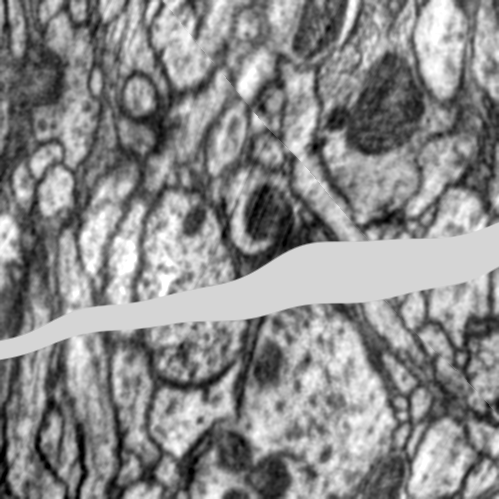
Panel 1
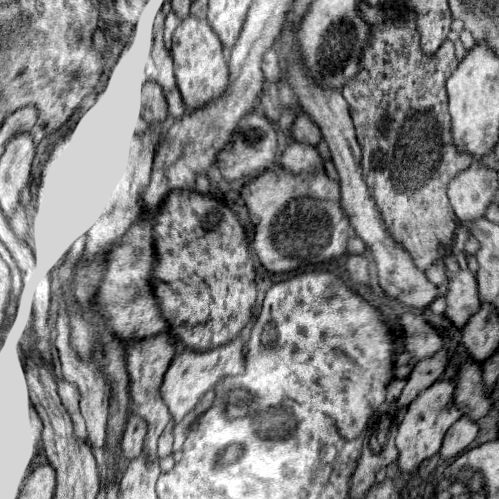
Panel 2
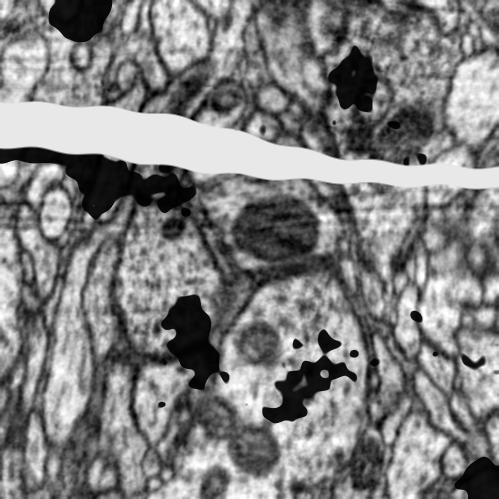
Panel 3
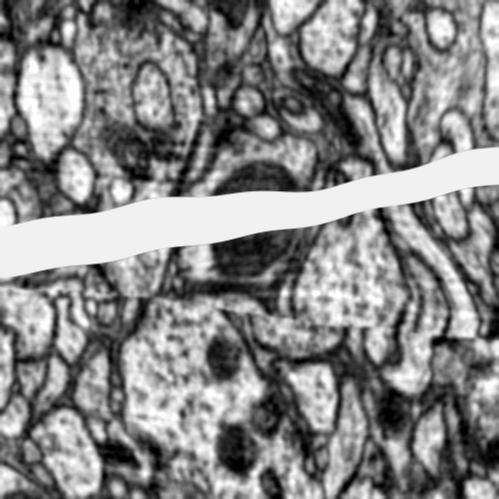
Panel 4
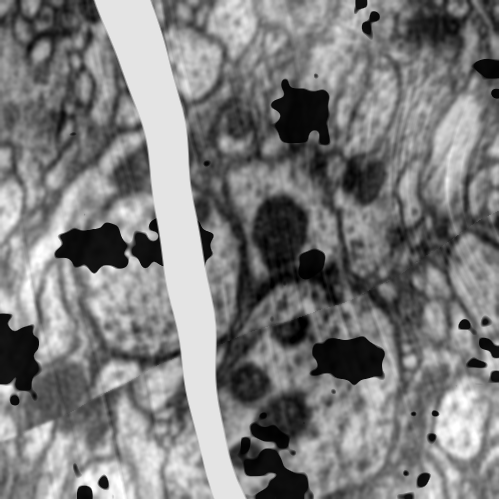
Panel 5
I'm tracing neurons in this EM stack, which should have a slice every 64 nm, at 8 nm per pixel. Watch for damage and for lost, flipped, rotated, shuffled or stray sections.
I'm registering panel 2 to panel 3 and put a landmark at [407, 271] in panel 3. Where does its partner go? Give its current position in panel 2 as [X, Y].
[453, 261]

